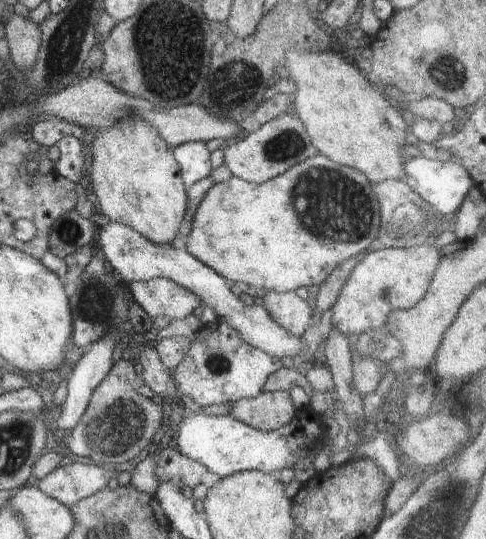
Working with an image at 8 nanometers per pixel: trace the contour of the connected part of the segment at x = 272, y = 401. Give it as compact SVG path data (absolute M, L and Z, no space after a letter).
M263 390L255 399L239 399L231 403L231 415L245 425L267 433L291 424L295 413L291 395L283 390Z

